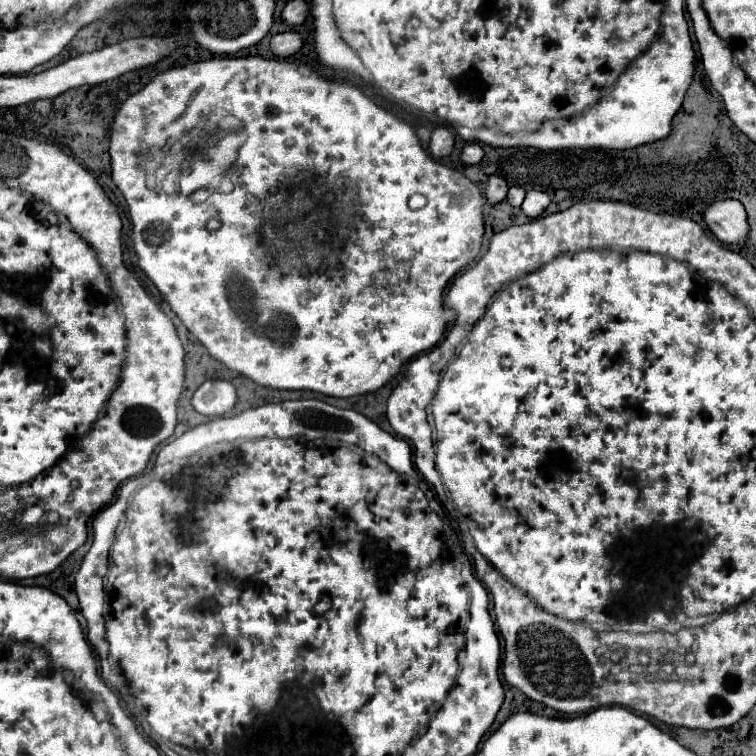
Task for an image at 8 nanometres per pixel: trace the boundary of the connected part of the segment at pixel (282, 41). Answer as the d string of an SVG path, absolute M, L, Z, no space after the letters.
M287 30L287 32L271 38L271 48L273 48L275 56L279 56L279 58L293 56L301 46L303 46L303 40L295 30Z

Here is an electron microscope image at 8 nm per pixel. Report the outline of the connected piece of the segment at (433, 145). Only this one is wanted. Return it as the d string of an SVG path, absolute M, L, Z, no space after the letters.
M437 126L433 132L431 132L431 142L429 142L429 152L433 158L445 158L451 154L453 150L453 132L447 128L447 126Z

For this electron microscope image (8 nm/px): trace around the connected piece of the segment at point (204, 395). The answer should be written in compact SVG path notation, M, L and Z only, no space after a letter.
M207 380L203 382L191 398L193 408L209 418L223 416L235 406L237 394L235 386L227 380Z

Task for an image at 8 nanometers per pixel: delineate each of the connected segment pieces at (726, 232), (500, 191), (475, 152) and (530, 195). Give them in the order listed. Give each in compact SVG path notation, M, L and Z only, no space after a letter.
M719 200L713 202L705 212L703 220L717 240L723 244L735 244L747 238L747 214L741 202L737 200Z
M493 174L493 176L489 178L489 186L487 186L487 200L489 200L491 204L497 204L497 202L501 202L501 200L505 198L507 190L509 190L509 188L507 188L505 178Z
M469 142L461 152L461 160L465 164L479 164L481 158L483 158L483 148L477 142Z
M529 190L523 204L521 204L521 210L529 216L529 218L539 218L545 208L549 206L551 198L545 194L545 192L539 192L539 190Z

